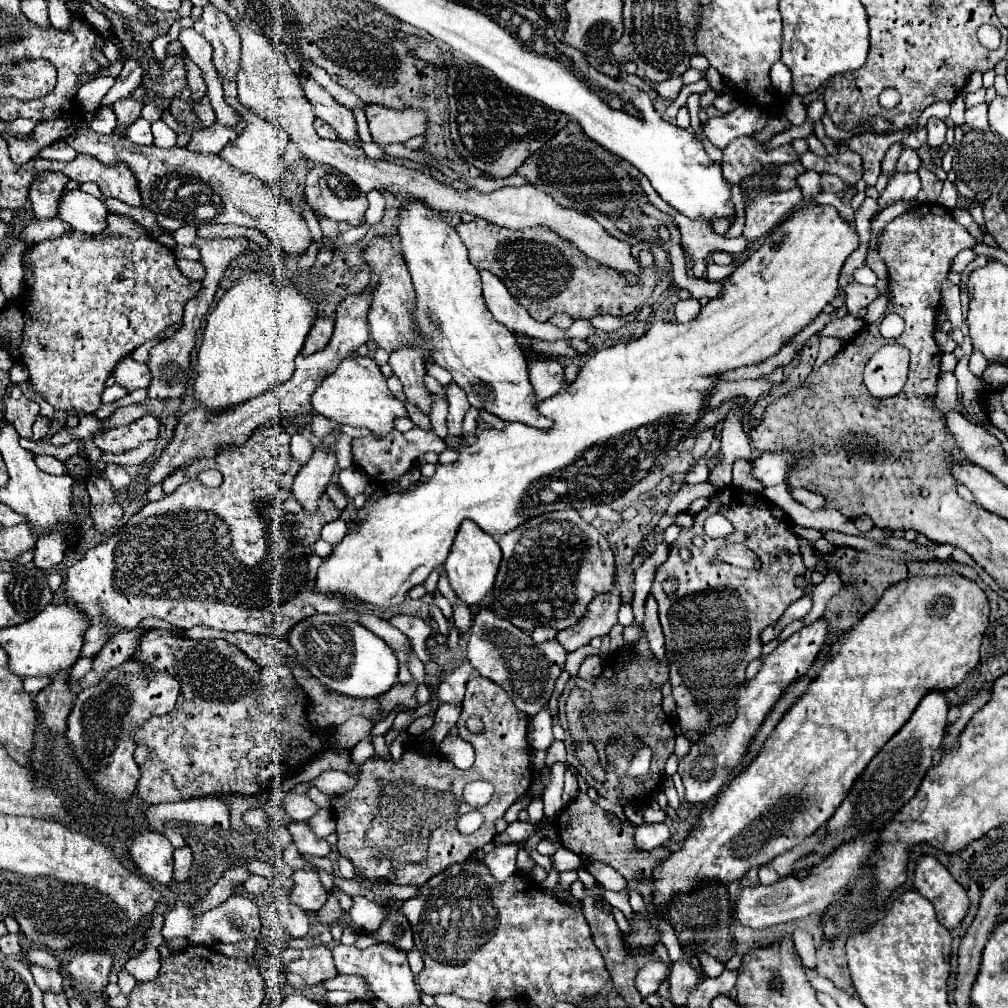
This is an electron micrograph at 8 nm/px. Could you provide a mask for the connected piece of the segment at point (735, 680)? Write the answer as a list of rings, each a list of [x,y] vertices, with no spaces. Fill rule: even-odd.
[[[726,490],[718,492],[718,496],[712,498],[712,504],[694,516],[694,526],[682,530],[680,538],[670,546],[668,560],[658,568],[652,586],[652,596],[660,606],[678,720],[684,736],[692,742],[706,730],[732,722],[732,716],[736,714],[734,700],[738,684],[746,678],[746,666],[762,654],[760,632],[774,624],[790,604],[804,596],[804,590],[796,586],[796,578],[804,576],[806,568],[798,552],[796,536],[790,532],[786,512],[768,500],[726,500],[724,494]],[[716,512],[726,516],[734,530],[726,538],[712,540],[704,532],[704,522]],[[746,530],[750,530],[750,538],[754,538],[752,550],[760,554],[760,568],[744,570],[730,564],[710,564],[724,542],[748,544]],[[694,534],[704,538],[704,548],[692,544]],[[682,546],[692,552],[688,562],[678,554]],[[784,548],[790,548],[794,556],[786,556]],[[666,578],[678,580],[678,590],[672,596],[662,592],[662,582]]]

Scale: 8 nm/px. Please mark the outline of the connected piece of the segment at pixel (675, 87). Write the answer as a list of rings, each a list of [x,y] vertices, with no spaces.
[[[676,78],[676,80],[666,80],[666,82],[658,84],[656,90],[658,90],[658,94],[660,94],[662,98],[676,98],[682,86],[684,86],[682,78]]]

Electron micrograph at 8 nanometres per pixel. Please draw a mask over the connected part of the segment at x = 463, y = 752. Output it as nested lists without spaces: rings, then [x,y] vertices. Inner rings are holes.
[[[446,736],[440,744],[440,754],[454,762],[458,768],[470,768],[474,764],[474,748],[460,740],[460,736]]]

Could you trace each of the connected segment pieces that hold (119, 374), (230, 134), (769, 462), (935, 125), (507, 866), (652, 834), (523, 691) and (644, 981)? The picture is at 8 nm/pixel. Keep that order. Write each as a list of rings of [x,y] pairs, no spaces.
[[[126,356],[124,360],[118,362],[118,366],[114,368],[114,376],[116,376],[116,382],[120,386],[128,388],[130,392],[136,388],[148,388],[150,380],[152,380],[150,368],[142,362],[132,360],[130,356]]]
[[[242,120],[234,130],[222,126],[222,124],[214,124],[210,128],[202,128],[202,130],[196,130],[190,138],[190,142],[186,144],[186,148],[190,152],[200,152],[200,154],[218,154],[228,142],[236,140],[242,130],[246,126],[246,120]]]
[[[774,452],[774,454],[760,454],[752,462],[750,474],[764,486],[776,486],[784,482],[784,476],[788,476],[788,468],[796,466],[798,456],[794,452]]]
[[[930,118],[926,130],[928,130],[928,144],[932,148],[938,148],[944,142],[944,138],[946,138],[946,124],[944,124],[944,120]]]
[[[500,844],[496,846],[490,854],[486,854],[484,862],[488,864],[492,876],[496,880],[506,880],[516,872],[516,854],[518,854],[518,844]]]
[[[642,824],[636,828],[636,848],[654,850],[670,838],[666,824]]]
[[[482,610],[474,618],[468,660],[480,676],[500,684],[512,696],[518,710],[534,716],[548,704],[554,692],[554,682],[562,672],[562,664],[566,662],[566,652],[560,648],[560,644],[556,644],[556,640],[536,644],[530,634],[522,632],[512,622],[498,618],[490,610]]]
[[[650,958],[644,964],[644,968],[638,970],[636,988],[646,998],[646,996],[650,996],[658,990],[658,986],[668,978],[668,974],[670,974],[670,968],[668,968],[666,962],[662,962],[660,958]]]

